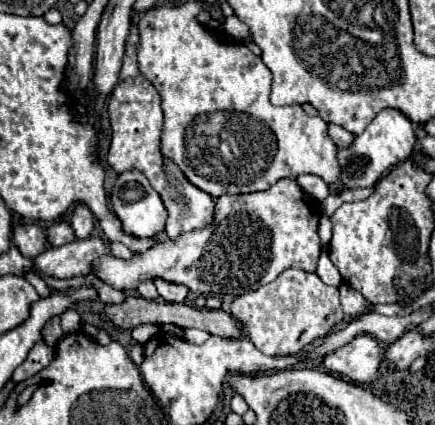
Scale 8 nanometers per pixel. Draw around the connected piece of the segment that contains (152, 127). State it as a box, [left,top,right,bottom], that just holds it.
[107,27,215,239]

